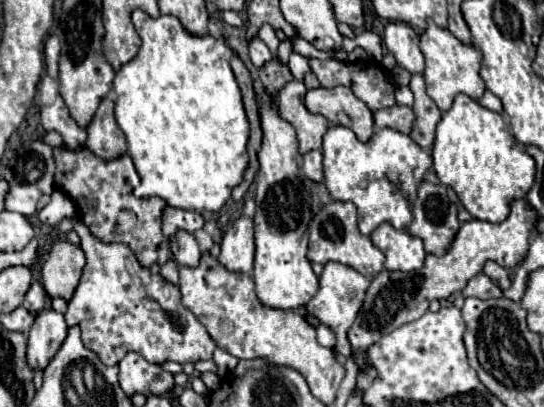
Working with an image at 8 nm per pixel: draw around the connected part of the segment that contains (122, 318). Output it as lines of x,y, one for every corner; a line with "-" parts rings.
77,216
73,218
73,230
81,238
87,264
77,292
69,300
65,320
69,326
81,328
85,348
97,352
107,366
119,364
127,352
139,352
147,362
155,364
165,360
185,364
213,356
215,342
193,312
183,306
179,286
167,284
167,302
153,300
145,292
145,286
151,284
151,272
135,260
135,254
127,244
101,242

